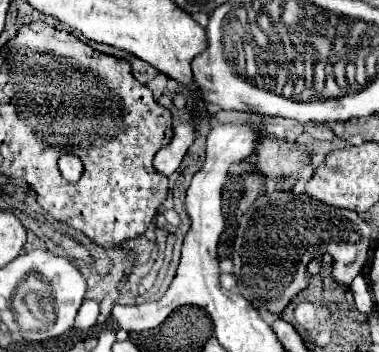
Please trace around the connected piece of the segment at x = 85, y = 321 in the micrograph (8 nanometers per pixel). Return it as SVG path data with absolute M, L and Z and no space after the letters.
M86 300L82 306L80 306L80 310L78 310L78 316L76 316L76 328L80 328L80 330L88 330L88 328L92 328L94 324L96 324L96 320L98 320L98 302L94 302L94 300Z

